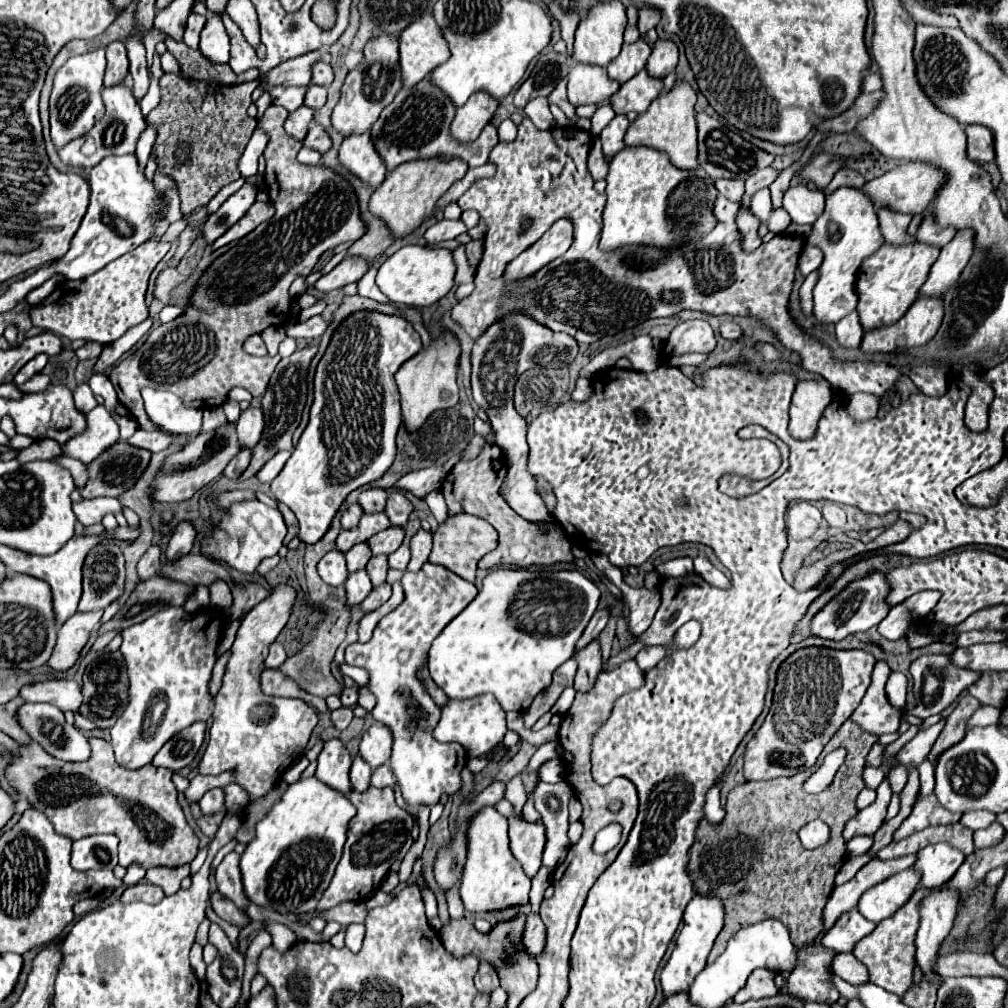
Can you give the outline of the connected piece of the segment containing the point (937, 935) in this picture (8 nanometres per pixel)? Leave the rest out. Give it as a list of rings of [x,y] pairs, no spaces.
[[[934,892],[920,904],[920,928],[916,934],[916,962],[928,982],[940,982],[942,976],[936,972],[936,960],[942,940],[948,936],[954,914],[956,914],[956,894],[954,892]]]

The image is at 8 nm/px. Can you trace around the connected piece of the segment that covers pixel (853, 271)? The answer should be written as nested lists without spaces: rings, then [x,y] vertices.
[[[838,188],[830,196],[826,196],[824,214],[812,226],[812,234],[808,236],[808,244],[818,246],[824,252],[824,262],[818,268],[818,282],[814,286],[814,316],[822,324],[836,324],[850,312],[858,308],[856,280],[862,262],[880,250],[884,244],[884,236],[880,232],[878,214],[874,204],[856,188]]]

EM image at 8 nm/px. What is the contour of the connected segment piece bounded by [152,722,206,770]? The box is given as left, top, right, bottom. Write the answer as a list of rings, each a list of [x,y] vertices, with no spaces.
[[[196,722],[190,728],[184,728],[184,732],[178,732],[176,736],[172,736],[172,740],[168,740],[160,748],[160,752],[154,756],[152,764],[164,766],[170,770],[188,766],[200,750],[200,744],[204,740],[204,730],[206,730],[206,724],[202,724],[202,722]]]

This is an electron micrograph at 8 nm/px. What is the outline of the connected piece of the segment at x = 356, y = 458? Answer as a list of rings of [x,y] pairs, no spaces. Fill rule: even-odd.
[[[358,310],[350,314],[332,334],[332,340],[316,366],[314,374],[314,402],[310,406],[310,420],[302,432],[290,460],[282,468],[280,476],[270,486],[272,496],[278,502],[284,502],[298,518],[300,532],[298,536],[306,544],[314,544],[328,530],[334,514],[338,512],[344,498],[378,478],[382,478],[396,458],[396,432],[402,424],[400,404],[396,396],[396,370],[420,352],[422,344],[408,320],[394,314],[382,314],[372,310]],[[378,386],[382,388],[382,412],[378,412]],[[322,416],[330,416],[330,426]]]

